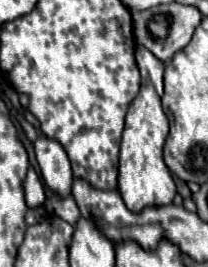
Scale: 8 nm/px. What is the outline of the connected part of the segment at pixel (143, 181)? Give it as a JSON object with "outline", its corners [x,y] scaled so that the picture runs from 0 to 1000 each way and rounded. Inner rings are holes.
{"outline":[[[678,169],[649,184],[649,221],[678,266],[678,341],[639,371],[601,446],[563,715],[582,723],[601,768],[630,790],[678,790],[688,775],[716,768],[822,768],[851,715],[841,715],[841,678],[822,663],[822,640],[784,603],[784,543],[813,506],[813,446],[774,393],[793,236],[774,236],[774,221],[755,221],[726,191],[697,191],[697,176]]]}

